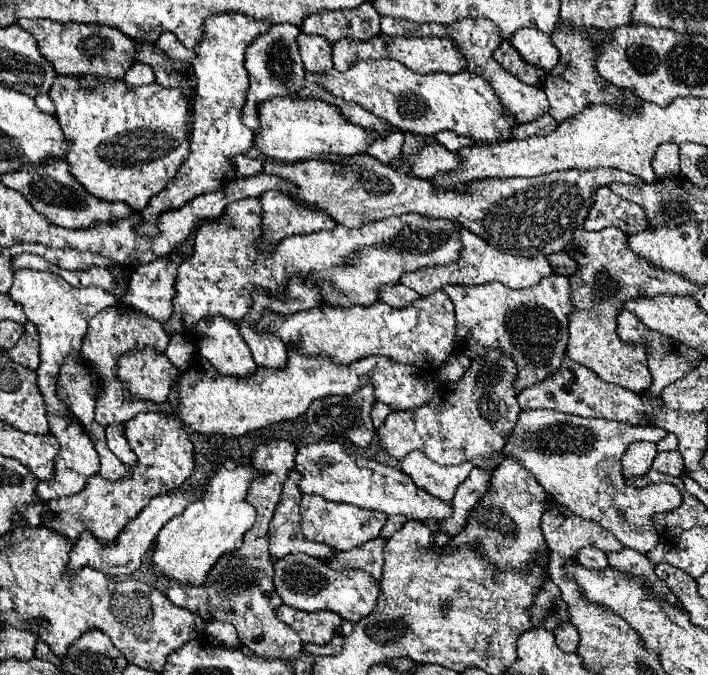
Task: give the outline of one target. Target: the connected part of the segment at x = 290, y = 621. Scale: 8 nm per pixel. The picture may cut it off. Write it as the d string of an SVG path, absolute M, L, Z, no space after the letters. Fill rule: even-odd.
M290 606L278 608L278 618L290 628L294 628L302 638L302 642L312 642L312 644L328 644L342 622L338 614L328 610L304 612Z

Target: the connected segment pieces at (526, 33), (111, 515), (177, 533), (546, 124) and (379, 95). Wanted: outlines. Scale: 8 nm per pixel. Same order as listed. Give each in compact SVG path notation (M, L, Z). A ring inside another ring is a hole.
M520 28L512 34L510 44L518 50L518 54L536 68L550 72L558 64L558 50L554 48L548 34L536 28Z
M140 414L134 420L126 422L126 438L130 442L130 448L134 450L134 454L138 456L136 464L130 466L130 470L134 472L134 476L130 480L118 480L118 484L110 482L110 480L102 480L102 476L92 476L90 484L86 486L86 492L80 492L78 496L68 496L68 498L60 498L60 500L48 500L44 504L42 510L42 526L62 534L70 544L76 544L82 532L92 532L92 536L100 542L100 544L112 544L118 534L122 532L122 528L134 520L142 508L148 506L148 502L160 494L172 492L172 488L180 488L182 482L192 474L194 468L194 446L188 438L188 432L184 430L182 422L174 416L164 416L164 414Z
M224 464L220 466L214 476L210 478L208 486L206 486L206 494L196 500L194 504L188 504L186 510L182 512L182 516L170 520L156 536L156 544L154 544L154 552L152 552L152 564L150 570L154 576L164 576L168 580L176 580L182 586L204 586L206 584L206 576L208 572L214 568L214 564L218 562L218 558L222 554L234 552L242 546L242 536L246 530L252 528L254 524L254 508L250 508L250 504L246 504L246 490L248 484L258 476L258 470L254 470L250 464Z
M544 114L532 122L526 122L526 124L518 124L514 128L514 138L526 138L526 136L532 136L532 134L538 134L538 136L544 136L544 134L550 134L554 128L558 126L558 122Z
M382 58L358 60L358 64L346 72L332 68L324 76L312 78L322 80L322 84L326 84L334 96L362 104L362 108L390 120L392 124L398 124L398 128L408 128L410 132L436 134L440 130L452 130L460 136L494 144L510 140L512 128L516 126L516 120L504 114L502 102L490 82L468 70L458 74L416 74L396 60Z

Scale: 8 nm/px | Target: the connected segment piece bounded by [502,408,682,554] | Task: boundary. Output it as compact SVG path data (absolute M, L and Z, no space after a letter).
M522 410L518 416L518 424L514 432L510 434L510 440L506 448L502 450L502 458L506 456L518 456L526 468L530 468L532 476L544 486L548 494L556 498L558 504L570 508L578 516L586 516L586 520L598 520L604 528L612 530L614 536L632 550L638 550L642 554L648 554L656 544L658 544L658 534L652 522L652 516L658 512L670 512L678 508L682 496L680 490L674 484L650 484L644 488L632 488L624 484L622 478L622 464L620 458L624 450L632 442L660 442L668 432L656 426L632 426L632 424L622 424L614 420L598 420L598 418L582 418L576 414L564 414L558 410Z

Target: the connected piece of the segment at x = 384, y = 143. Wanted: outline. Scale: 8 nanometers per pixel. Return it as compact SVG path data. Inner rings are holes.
M392 132L386 140L378 140L378 144L372 144L366 152L380 160L382 164L390 164L400 156L402 148L402 132Z

